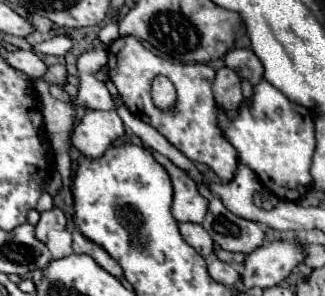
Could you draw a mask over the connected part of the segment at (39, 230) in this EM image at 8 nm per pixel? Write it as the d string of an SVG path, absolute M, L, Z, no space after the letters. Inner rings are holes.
M52 208L52 210L46 210L40 214L40 220L38 224L34 226L34 232L36 232L36 238L40 242L46 242L46 234L48 230L56 228L56 230L62 230L66 226L66 216L60 208Z

